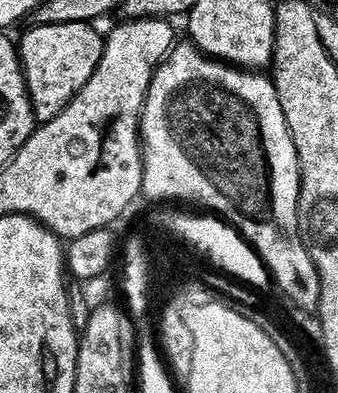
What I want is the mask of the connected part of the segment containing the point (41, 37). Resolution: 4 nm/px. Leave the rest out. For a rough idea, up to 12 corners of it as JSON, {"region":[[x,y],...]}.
{"region":[[33,25],[19,39],[37,123],[100,66],[95,25]]}

